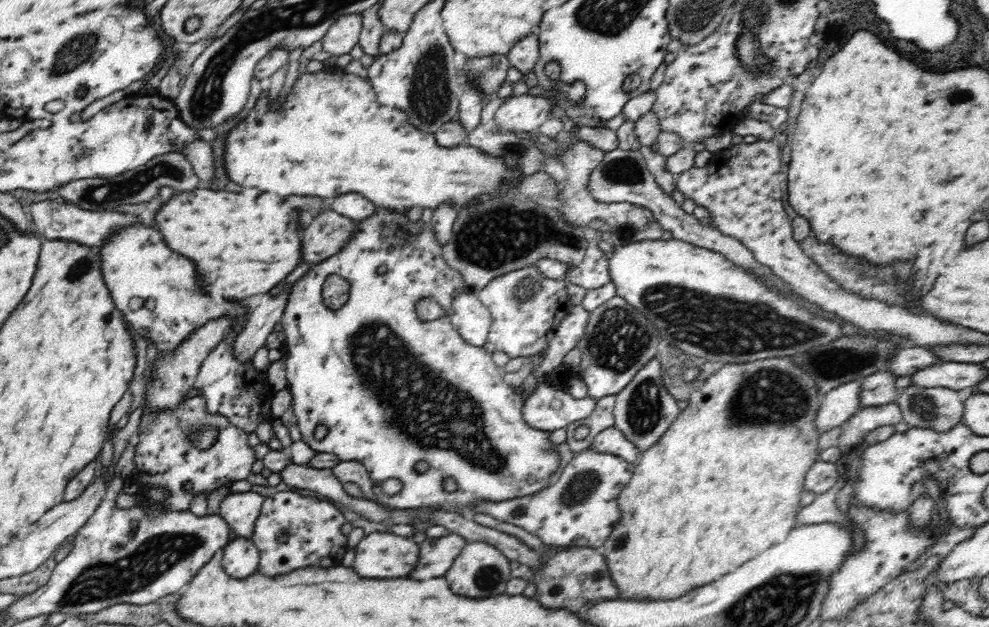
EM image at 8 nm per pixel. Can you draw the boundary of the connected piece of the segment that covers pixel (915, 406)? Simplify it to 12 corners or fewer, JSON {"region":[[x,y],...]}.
{"region":[[908,386],[897,403],[911,428],[962,424],[968,389]]}

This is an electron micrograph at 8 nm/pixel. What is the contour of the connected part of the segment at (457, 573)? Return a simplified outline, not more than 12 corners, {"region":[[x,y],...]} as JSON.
{"region":[[485,542],[466,543],[444,577],[454,594],[503,594],[509,558]]}

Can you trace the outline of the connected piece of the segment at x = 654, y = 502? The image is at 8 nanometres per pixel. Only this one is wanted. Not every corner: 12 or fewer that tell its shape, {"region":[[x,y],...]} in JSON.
{"region":[[791,357],[718,365],[617,498],[617,598],[783,541],[820,434]]}

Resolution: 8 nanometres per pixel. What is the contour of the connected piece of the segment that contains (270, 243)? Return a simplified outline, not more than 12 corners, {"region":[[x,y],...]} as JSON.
{"region":[[174,192],[154,214],[208,299],[266,293],[301,264],[321,197]]}

